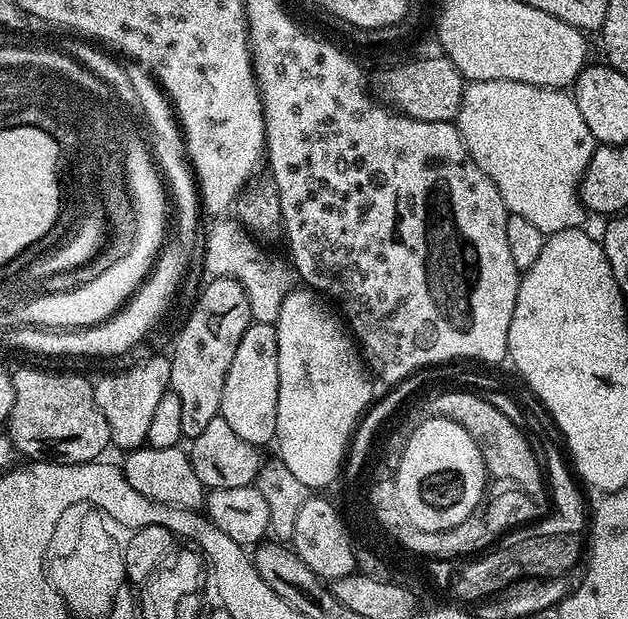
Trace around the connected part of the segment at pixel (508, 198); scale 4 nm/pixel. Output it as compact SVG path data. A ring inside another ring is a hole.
M523 81L470 82L463 93L455 126L475 165L495 181L499 197L503 197L510 215L531 221L531 225L537 226L546 237L584 224L581 222L587 218L587 212L581 203L579 188L593 156L595 140L579 114L572 94L552 87L527 85Z

